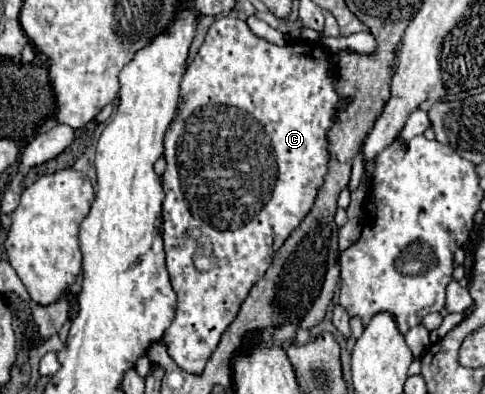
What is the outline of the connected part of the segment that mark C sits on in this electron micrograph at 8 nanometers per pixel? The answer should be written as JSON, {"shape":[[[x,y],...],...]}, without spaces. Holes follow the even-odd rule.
{"shape":[[[224,16],[224,18],[218,18],[210,26],[210,30],[204,38],[204,44],[200,46],[196,58],[190,62],[190,66],[186,68],[186,72],[182,76],[176,116],[174,116],[170,128],[166,130],[166,138],[164,138],[164,158],[168,162],[168,168],[162,176],[162,186],[164,186],[164,192],[166,192],[166,200],[164,200],[164,206],[162,206],[164,250],[166,250],[168,272],[170,272],[170,278],[172,278],[172,288],[178,296],[178,308],[176,308],[176,316],[174,316],[170,328],[164,332],[162,342],[168,346],[168,354],[174,358],[174,362],[180,368],[184,368],[186,372],[200,374],[204,370],[210,354],[214,352],[214,348],[220,342],[220,336],[224,334],[224,330],[230,326],[230,322],[238,314],[238,308],[242,306],[242,300],[248,296],[254,282],[258,282],[264,276],[266,268],[270,266],[270,260],[274,258],[274,252],[284,244],[286,236],[290,236],[290,232],[304,220],[306,212],[310,212],[310,208],[314,204],[316,192],[322,186],[322,180],[324,180],[324,174],[326,174],[326,164],[328,164],[326,132],[334,122],[336,108],[340,108],[340,104],[342,104],[340,96],[334,90],[336,74],[332,74],[332,72],[334,72],[332,62],[328,60],[328,54],[320,44],[316,44],[316,42],[292,42],[288,46],[276,46],[276,44],[270,44],[270,42],[258,38],[256,34],[252,34],[244,20]],[[190,226],[200,226],[202,236],[194,238],[188,232]],[[200,242],[214,242],[216,264],[208,272],[198,272],[194,268],[194,262],[192,262],[194,252],[196,252]]]}

